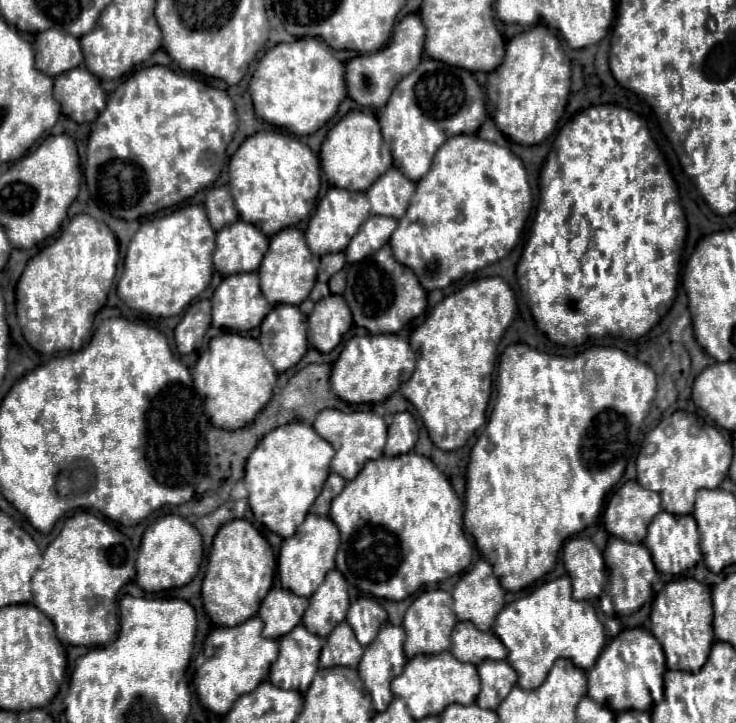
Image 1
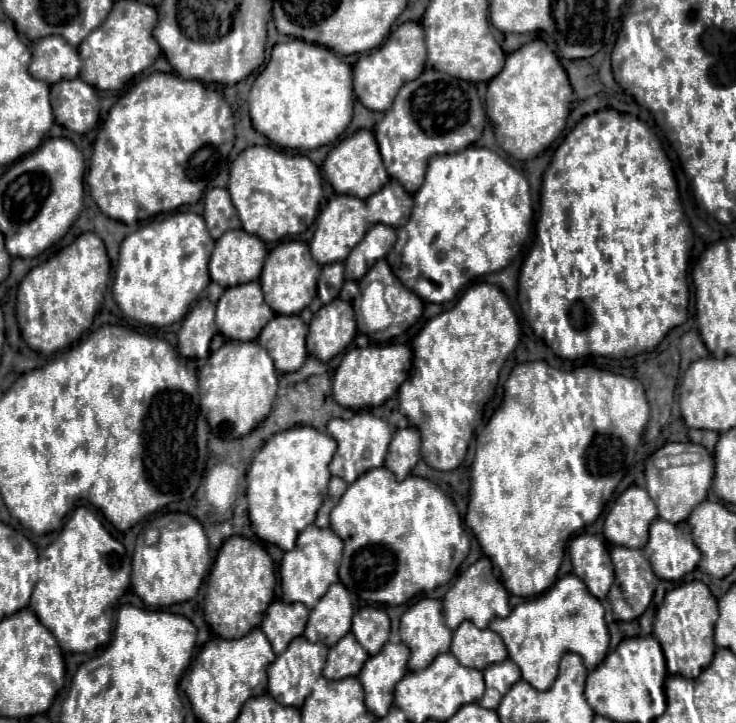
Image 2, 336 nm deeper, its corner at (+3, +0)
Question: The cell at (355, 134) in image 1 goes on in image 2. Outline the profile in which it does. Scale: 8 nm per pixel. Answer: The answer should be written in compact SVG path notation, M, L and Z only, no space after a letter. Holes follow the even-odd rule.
M360 129L352 137L340 141L328 153L328 157L322 165L322 171L326 175L326 181L334 187L334 191L338 195L352 195L358 199L370 197L374 191L380 191L390 181L390 177L382 165L382 157L380 157L376 139L374 139L372 131L366 131L366 129Z

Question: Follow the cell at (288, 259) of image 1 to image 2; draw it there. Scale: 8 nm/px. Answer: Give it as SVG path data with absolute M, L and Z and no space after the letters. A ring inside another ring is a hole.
M282 241L270 251L262 269L260 285L266 295L266 303L270 303L270 309L274 313L298 315L316 297L318 275L320 275L320 265L314 263L310 249L304 241Z

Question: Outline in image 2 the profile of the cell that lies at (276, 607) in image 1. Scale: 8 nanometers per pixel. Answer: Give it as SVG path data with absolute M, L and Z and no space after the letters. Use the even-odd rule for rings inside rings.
M274 601L268 607L260 629L272 643L272 649L276 655L280 655L292 639L296 639L304 633L308 615L310 615L310 611L302 603Z

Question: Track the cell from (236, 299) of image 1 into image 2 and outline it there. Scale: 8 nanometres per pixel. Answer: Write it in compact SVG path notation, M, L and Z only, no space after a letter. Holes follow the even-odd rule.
M258 281L228 287L216 303L216 325L226 339L256 341L272 317Z

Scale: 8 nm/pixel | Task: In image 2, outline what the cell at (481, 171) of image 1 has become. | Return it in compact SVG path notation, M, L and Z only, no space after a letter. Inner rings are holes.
M468 147L460 153L452 153L452 155L434 155L428 163L428 171L426 171L426 179L422 183L422 187L414 193L414 211L410 215L410 221L398 229L398 241L394 245L394 249L390 251L390 259L386 259L390 263L390 267L398 273L400 269L408 269L408 289L414 291L422 301L428 301L428 303L448 303L452 301L458 291L468 285L472 281L472 277L480 277L480 275L486 275L486 273L494 273L494 271L500 271L504 269L520 251L522 243L526 241L526 237L530 235L530 229L532 229L532 201L530 201L530 185L524 177L524 173L520 173L518 169L514 169L510 163L506 163L500 155L496 155L494 151L486 149L486 147Z

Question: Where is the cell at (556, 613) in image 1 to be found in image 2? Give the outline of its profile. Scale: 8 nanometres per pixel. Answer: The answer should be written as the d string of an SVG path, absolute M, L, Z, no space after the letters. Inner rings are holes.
M574 573L558 579L546 593L520 603L508 617L492 619L490 629L506 643L510 659L518 663L522 671L522 679L540 691L552 687L564 653L578 653L586 669L592 671L602 663L610 645L604 607Z

